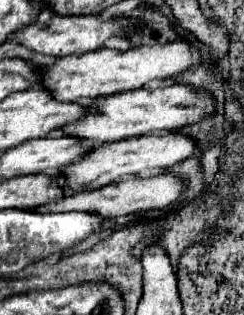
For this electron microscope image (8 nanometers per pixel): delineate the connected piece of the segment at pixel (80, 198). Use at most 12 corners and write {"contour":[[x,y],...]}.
{"contour":[[172,174],[118,178],[36,212],[118,218],[164,208],[184,192]]}

